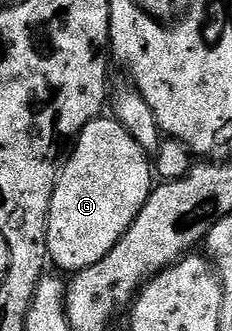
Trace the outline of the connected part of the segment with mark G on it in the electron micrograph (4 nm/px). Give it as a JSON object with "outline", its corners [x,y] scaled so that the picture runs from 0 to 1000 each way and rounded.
{"outline":[[[427,353],[362,378],[362,390],[328,411],[319,438],[319,459],[289,492],[280,483],[250,556],[233,562],[198,707],[211,792],[228,804],[237,795],[254,822],[289,825],[379,813],[414,801],[431,776],[461,770],[500,740],[500,728],[534,716],[534,704],[638,607],[655,574],[655,492],[638,462],[603,450],[586,426],[569,426],[569,402],[552,402],[552,390],[534,390],[534,378],[504,372],[491,356]]]}

